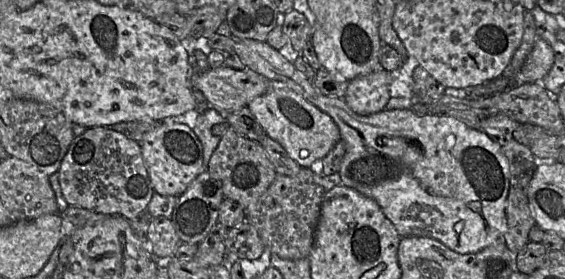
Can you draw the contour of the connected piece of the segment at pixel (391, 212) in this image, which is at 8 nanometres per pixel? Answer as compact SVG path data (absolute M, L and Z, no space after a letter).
M233 38L235 52L247 69L266 77L271 84L283 84L295 93L302 96L306 101L316 106L332 118L340 132L340 140L345 144L345 154L341 160L338 174L341 179L341 185L352 188L360 194L373 199L380 207L384 215L392 222L399 235L403 237L422 236L436 239L459 254L477 253L482 249L494 244L504 243L504 234L506 232L506 206L507 197L510 188L509 162L501 150L501 145L495 142L489 135L482 130L475 130L453 117L446 115L425 114L418 115L410 109L382 110L378 113L369 115L359 115L353 112L343 99L324 96L316 90L312 81L299 72L294 65L289 62L283 54L272 48L264 42L253 39Z

